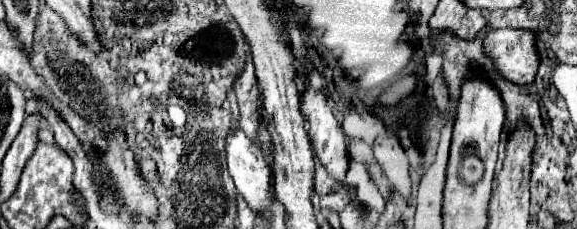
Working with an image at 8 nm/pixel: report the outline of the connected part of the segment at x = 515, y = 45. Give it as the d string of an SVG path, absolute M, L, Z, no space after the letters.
M491 29L483 37L483 51L493 59L497 75L515 85L529 85L537 75L539 53L531 31Z

